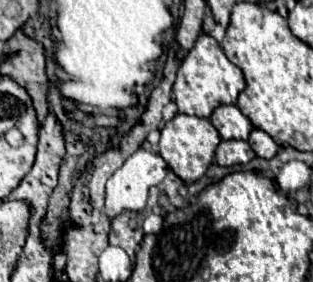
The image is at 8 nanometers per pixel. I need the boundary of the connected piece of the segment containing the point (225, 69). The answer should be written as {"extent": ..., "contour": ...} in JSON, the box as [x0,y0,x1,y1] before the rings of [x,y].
{"extent":[174,33,246,119],"contour":[[[202,33],[178,69],[178,77],[174,83],[174,101],[180,113],[208,119],[216,107],[234,105],[238,101],[240,91],[244,91],[244,87],[246,81],[240,67],[228,61],[224,49],[214,37]]]}

